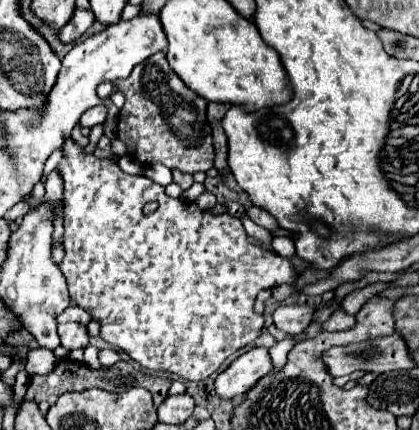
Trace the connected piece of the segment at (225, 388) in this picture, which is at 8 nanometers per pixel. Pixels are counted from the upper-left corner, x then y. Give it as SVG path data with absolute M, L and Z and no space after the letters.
M252 347L232 361L232 365L216 377L216 393L222 399L242 397L260 377L272 369L268 347Z

